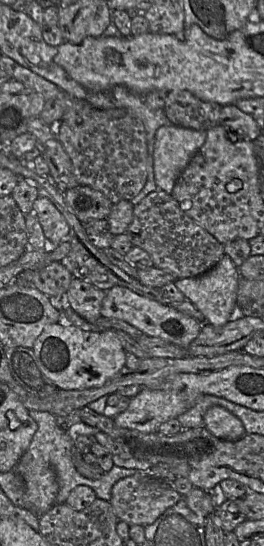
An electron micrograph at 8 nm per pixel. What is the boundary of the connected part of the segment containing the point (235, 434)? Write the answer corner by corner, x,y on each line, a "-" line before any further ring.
220,406
210,407
203,422
204,427
220,440
234,441
246,434
242,421

